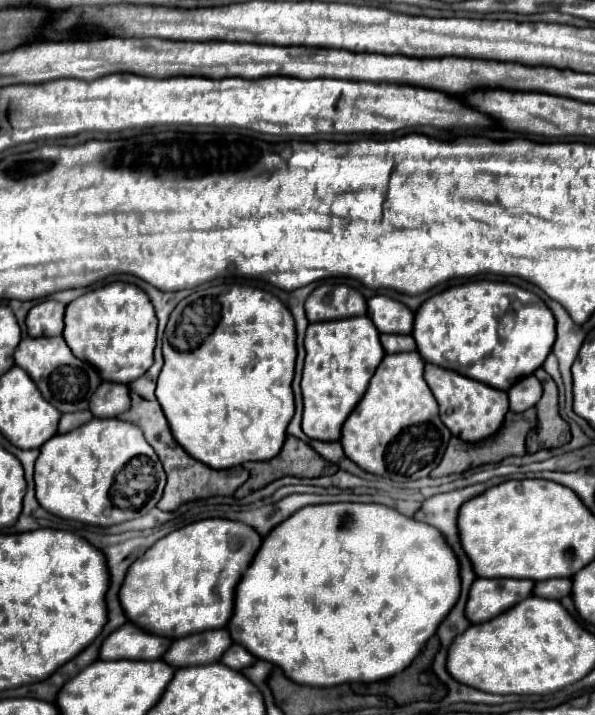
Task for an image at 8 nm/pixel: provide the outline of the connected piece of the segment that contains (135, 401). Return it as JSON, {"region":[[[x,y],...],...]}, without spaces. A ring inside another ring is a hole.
{"region":[[[131,392],[131,408],[125,412],[125,414],[119,414],[121,420],[129,420],[133,424],[137,424],[145,438],[149,440],[149,444],[153,446],[153,450],[157,452],[157,456],[161,458],[161,464],[165,466],[165,472],[167,472],[167,486],[165,486],[165,494],[163,494],[163,500],[157,504],[159,510],[175,510],[177,506],[181,506],[183,502],[189,502],[193,498],[205,498],[211,494],[231,494],[235,492],[247,476],[233,476],[235,472],[225,472],[225,470],[209,470],[209,466],[193,460],[179,444],[177,440],[173,438],[171,430],[169,430],[169,424],[167,424],[167,418],[159,406],[157,400],[143,400],[141,396],[137,396],[135,392]],[[209,476],[211,476],[211,482],[209,482]]]}

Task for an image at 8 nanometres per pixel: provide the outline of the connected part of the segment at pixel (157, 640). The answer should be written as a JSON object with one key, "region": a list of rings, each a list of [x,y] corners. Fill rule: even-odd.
{"region":[[[127,622],[115,632],[111,632],[99,650],[99,660],[113,660],[113,658],[161,658],[161,654],[169,648],[171,640],[149,634],[135,624]]]}

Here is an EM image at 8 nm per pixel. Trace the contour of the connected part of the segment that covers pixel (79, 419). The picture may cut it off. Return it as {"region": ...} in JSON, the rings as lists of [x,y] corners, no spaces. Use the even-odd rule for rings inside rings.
{"region":[[[81,410],[81,412],[71,412],[71,414],[63,414],[61,416],[61,422],[59,422],[59,432],[65,434],[65,432],[71,432],[79,426],[83,426],[85,422],[89,422],[93,418],[93,414],[89,410]]]}

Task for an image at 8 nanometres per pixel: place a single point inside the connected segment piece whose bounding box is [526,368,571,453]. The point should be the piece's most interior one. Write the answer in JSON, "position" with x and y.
{"position":[551,431]}

